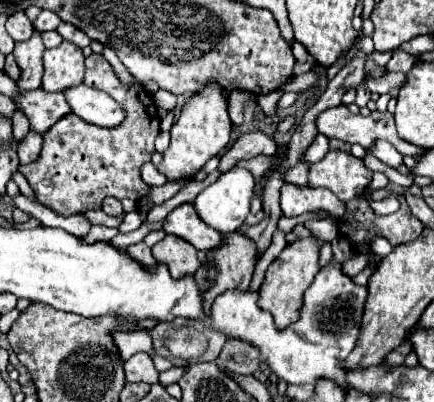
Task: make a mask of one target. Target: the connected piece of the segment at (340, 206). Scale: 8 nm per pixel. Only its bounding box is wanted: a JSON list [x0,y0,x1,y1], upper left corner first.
[281,184,345,220]

